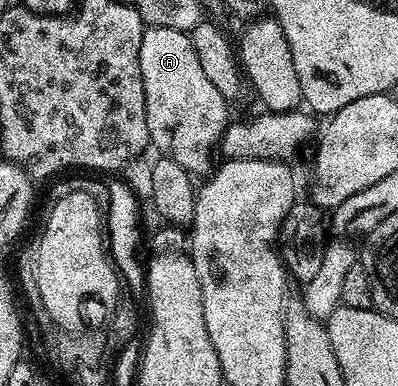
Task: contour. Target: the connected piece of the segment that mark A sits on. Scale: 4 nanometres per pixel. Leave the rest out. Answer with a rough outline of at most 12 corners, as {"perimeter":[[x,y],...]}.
{"perimeter":[[148,27],[139,48],[150,143],[190,172],[231,106],[192,37]]}

